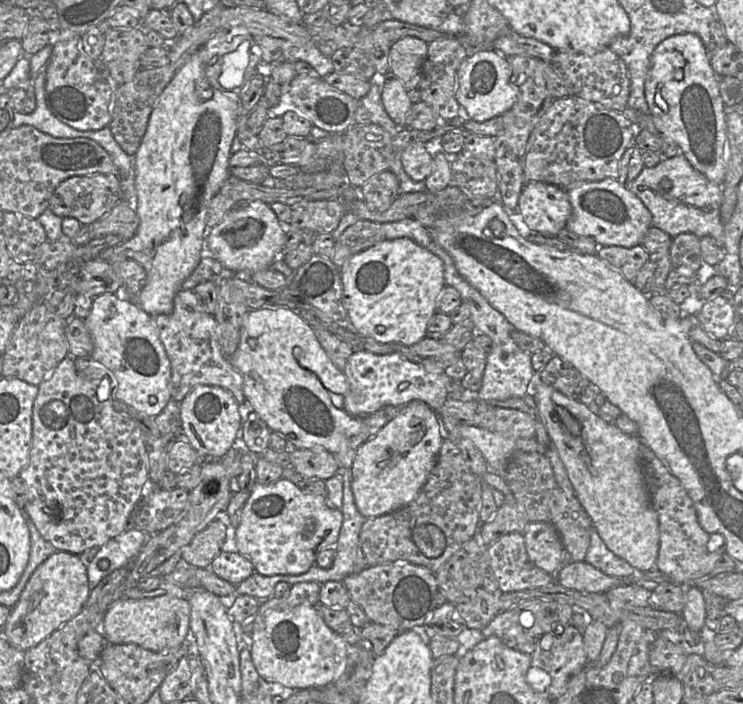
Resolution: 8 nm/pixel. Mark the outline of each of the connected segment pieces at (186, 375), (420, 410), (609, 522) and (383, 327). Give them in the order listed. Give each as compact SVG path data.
M180 290L171 314L154 317L161 342L171 364L171 395L181 402L196 386L218 386L230 391L241 407L249 408L243 391L243 376L222 354L215 317L208 313L193 291Z
M412 401L388 422L374 437L363 443L356 452L352 471L352 491L358 511L366 518L375 518L399 510L419 495L435 467L444 439L438 415L424 402Z
M537 378L531 388L536 407L547 432L554 442L565 467L575 495L593 523L606 547L638 571L648 572L655 568L659 551L659 522L651 504L649 491L639 458L641 439L637 435L622 432L613 421L601 418L593 407L573 400Z
M407 237L384 239L351 256L340 269L343 306L357 331L382 344L411 346L428 335L428 324L438 311L438 300L446 286L443 261Z

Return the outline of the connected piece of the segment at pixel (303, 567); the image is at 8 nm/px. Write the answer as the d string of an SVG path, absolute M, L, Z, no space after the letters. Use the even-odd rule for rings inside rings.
M283 478L271 484L257 482L243 509L235 540L239 553L253 564L259 574L298 575L307 572L316 563L321 551L331 544L337 544L342 522L342 511L328 502L325 496L304 493L294 483Z

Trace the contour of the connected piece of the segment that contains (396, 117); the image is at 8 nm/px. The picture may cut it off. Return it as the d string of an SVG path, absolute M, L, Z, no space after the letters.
M389 76L381 95L385 111L392 121L400 127L407 127L407 117L412 105L407 91L398 78Z

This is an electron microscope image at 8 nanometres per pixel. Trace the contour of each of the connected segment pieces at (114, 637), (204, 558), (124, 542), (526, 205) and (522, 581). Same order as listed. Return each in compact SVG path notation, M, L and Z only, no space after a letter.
M169 594L139 600L121 598L105 612L100 630L106 644L134 643L162 652L179 646L189 634L190 605L186 598Z
M215 519L183 547L181 560L199 568L209 566L213 559L222 552L226 531L226 524L220 519Z
M128 526L120 535L101 546L97 555L87 566L90 590L114 570L130 563L140 552L147 537L148 534L134 526Z
M530 181L519 196L518 212L533 232L556 236L565 228L571 211L566 188L553 184Z
M522 533L506 534L488 547L490 572L495 576L499 593L511 593L545 587L555 582L529 559Z

